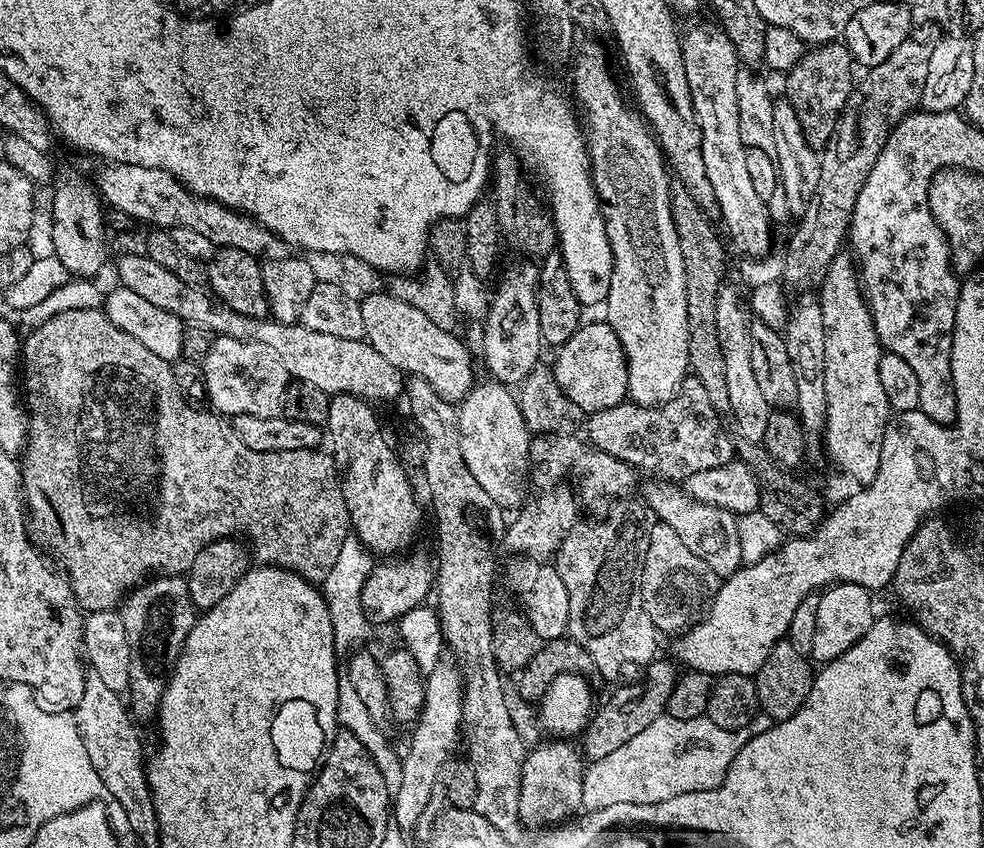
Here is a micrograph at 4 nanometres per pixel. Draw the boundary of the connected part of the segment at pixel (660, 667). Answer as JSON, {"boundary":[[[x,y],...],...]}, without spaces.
{"boundary":[[[663,658],[651,660],[643,669],[644,677],[641,680],[636,680],[633,684],[624,684],[621,688],[614,689],[601,704],[599,701],[598,707],[589,716],[588,725],[582,733],[582,739],[584,739],[582,756],[585,761],[606,758],[606,754],[618,750],[618,746],[626,746],[626,742],[630,742],[634,734],[646,730],[646,726],[650,726],[654,718],[665,715],[670,690],[674,688],[678,675],[677,665],[671,659],[669,660],[663,660]]]}

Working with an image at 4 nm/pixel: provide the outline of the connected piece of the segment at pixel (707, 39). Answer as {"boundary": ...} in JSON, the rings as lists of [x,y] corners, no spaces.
{"boundary":[[[696,24],[683,29],[680,38],[686,86],[702,130],[702,162],[706,162],[706,178],[710,178],[710,186],[714,186],[716,208],[724,215],[724,224],[728,227],[727,239],[736,243],[740,254],[762,257],[773,251],[774,221],[768,213],[767,200],[754,190],[746,167],[748,148],[742,142],[738,128],[738,95],[735,93],[735,79],[742,65],[723,28],[712,24]]]}

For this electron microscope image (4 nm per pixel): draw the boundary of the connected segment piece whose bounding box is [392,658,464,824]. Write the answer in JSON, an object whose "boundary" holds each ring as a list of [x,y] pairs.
{"boundary":[[[442,658],[434,670],[426,673],[424,704],[420,716],[411,729],[410,746],[402,756],[402,779],[398,790],[392,794],[392,817],[401,824],[414,824],[426,808],[426,803],[436,791],[438,772],[445,764],[456,740],[461,739],[461,718],[464,700],[464,683],[460,666],[452,658]]]}

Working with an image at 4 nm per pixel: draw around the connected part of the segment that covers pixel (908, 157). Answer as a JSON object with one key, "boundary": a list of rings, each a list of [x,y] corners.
{"boundary":[[[934,113],[934,118],[913,118],[911,115],[904,117],[900,125],[889,132],[864,179],[850,221],[851,251],[858,261],[860,282],[872,312],[880,347],[885,353],[898,354],[898,358],[909,363],[914,374],[918,374],[918,390],[924,388],[924,376],[928,376],[928,372],[936,376],[936,372],[948,372],[951,368],[952,335],[956,329],[961,285],[958,273],[952,267],[949,240],[930,210],[928,201],[934,174],[944,168],[944,160],[956,160],[956,126],[938,128],[940,122],[938,113]]]}

